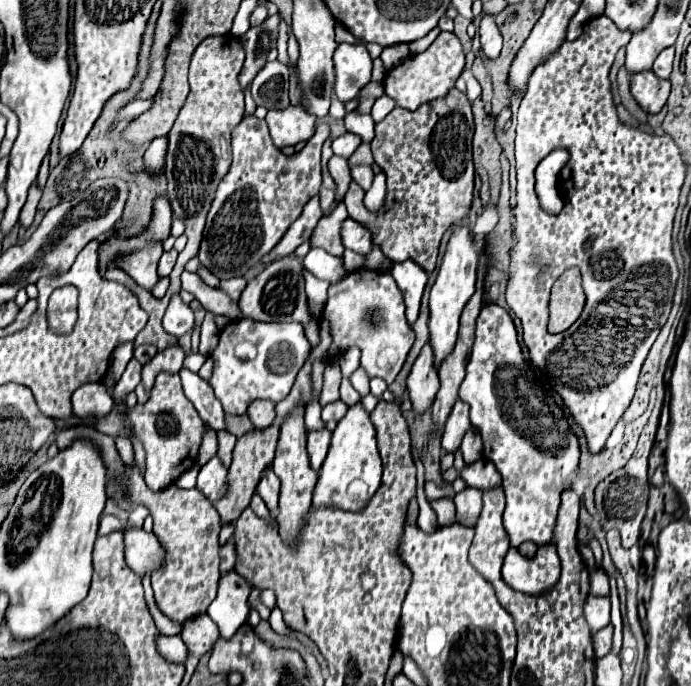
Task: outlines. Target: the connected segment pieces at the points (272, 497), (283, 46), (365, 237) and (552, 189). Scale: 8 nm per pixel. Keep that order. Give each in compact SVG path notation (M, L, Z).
M267 469L263 473L263 479L261 479L259 487L257 487L257 493L265 501L267 509L271 513L275 513L277 507L279 507L279 477L273 473L273 469Z
M281 21L281 33L279 33L279 43L277 43L278 57L282 63L287 63L287 23L285 21Z
M347 219L343 223L341 235L343 235L343 245L347 249L361 253L361 255L367 255L371 251L371 233L365 227L361 227L357 221Z
M555 149L549 157L545 157L537 171L535 171L535 177L537 177L537 195L539 195L539 201L541 201L541 207L549 213L557 213L563 209L563 197L561 197L561 191L559 191L559 173L561 169L567 165L569 161L569 153L565 153L563 149Z

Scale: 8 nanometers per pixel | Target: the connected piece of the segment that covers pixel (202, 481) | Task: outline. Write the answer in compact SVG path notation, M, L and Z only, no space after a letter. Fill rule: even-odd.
M213 457L209 463L205 463L197 477L197 489L213 501L221 499L227 489L227 469L219 461L219 457Z

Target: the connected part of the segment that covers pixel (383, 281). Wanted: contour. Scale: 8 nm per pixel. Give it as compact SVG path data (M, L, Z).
M359 269L353 273L347 273L339 283L329 287L329 301L325 305L325 311L319 319L319 331L321 331L321 343L311 351L307 363L299 371L295 385L291 393L277 403L277 419L275 425L279 427L285 415L297 407L297 403L307 403L311 399L311 363L321 357L331 357L337 353L343 353L349 347L361 349L361 367L367 371L369 377L381 377L389 383L395 381L397 373L401 371L405 357L415 341L413 329L407 325L405 319L405 305L403 295L387 271L371 271L371 269Z

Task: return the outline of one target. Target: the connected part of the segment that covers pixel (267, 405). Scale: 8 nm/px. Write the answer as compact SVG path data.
M253 401L247 409L249 419L253 421L255 429L263 429L273 425L275 419L275 403L273 401Z

